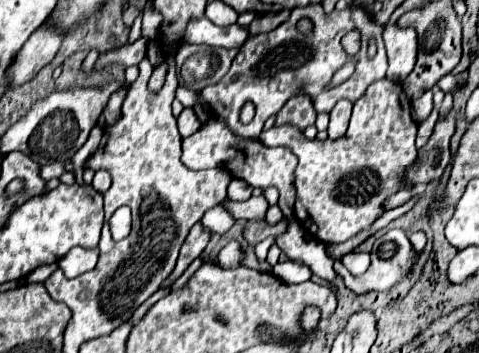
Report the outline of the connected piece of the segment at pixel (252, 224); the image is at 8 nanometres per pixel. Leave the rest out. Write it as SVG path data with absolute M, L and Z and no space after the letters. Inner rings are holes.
M249 221L247 223L247 229L245 229L245 239L249 243L259 243L259 241L263 241L269 235L283 233L285 229L287 227L283 225L283 221L279 221L277 225L267 225L267 223L261 223L261 221Z

